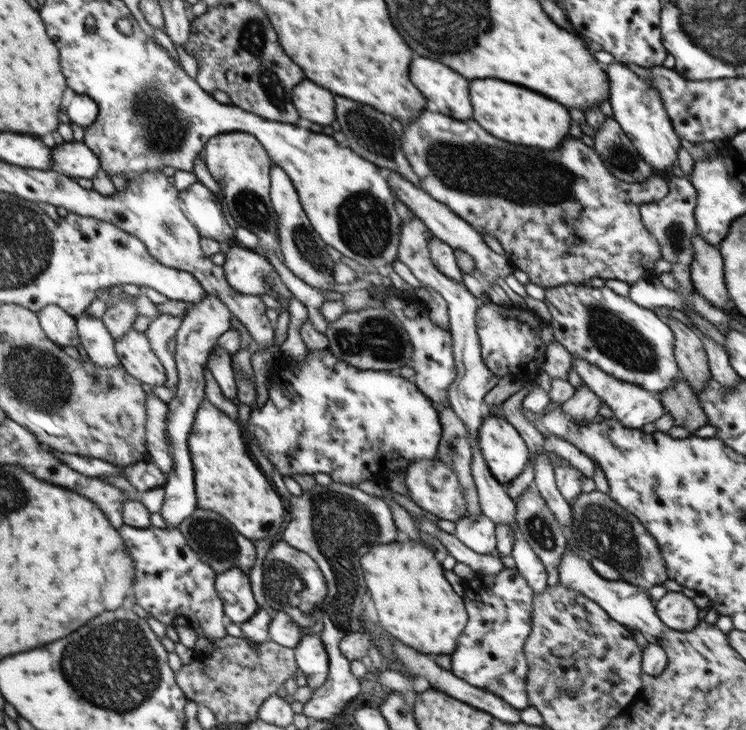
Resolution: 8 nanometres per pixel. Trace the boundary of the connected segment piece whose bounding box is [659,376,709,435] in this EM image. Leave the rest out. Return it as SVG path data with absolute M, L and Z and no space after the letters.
M682 376L659 396L663 407L672 416L674 424L685 428L690 434L696 435L700 428L709 424L698 394Z

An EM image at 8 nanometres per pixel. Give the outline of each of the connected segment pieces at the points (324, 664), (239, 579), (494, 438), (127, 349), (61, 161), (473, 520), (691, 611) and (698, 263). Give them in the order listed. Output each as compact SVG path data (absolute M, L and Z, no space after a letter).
M320 634L304 635L294 652L297 666L307 678L307 686L312 690L320 688L329 673L329 656Z
M232 567L232 569L216 576L215 589L223 602L226 616L239 625L250 620L259 609L254 599L249 574Z
M487 414L479 428L482 456L498 482L508 485L527 467L530 451L505 418Z
M130 327L124 336L115 340L114 346L120 364L134 378L152 386L165 384L167 372L145 332Z
M82 141L64 142L63 145L51 143L52 169L58 170L68 178L92 179L101 169L98 156Z
M486 516L462 517L455 522L455 535L462 544L478 554L498 556L495 527L497 526Z
M668 591L655 605L656 612L668 629L692 631L701 621L698 619L699 608L682 592Z
M699 234L692 237L694 258L691 277L694 288L712 306L725 308L730 296L725 285L723 258L718 246L708 244Z

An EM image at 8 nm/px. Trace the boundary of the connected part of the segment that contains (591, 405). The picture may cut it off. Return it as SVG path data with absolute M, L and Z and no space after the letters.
M584 383L575 387L575 393L561 404L560 409L574 418L580 425L592 423L598 414L602 402L601 398Z

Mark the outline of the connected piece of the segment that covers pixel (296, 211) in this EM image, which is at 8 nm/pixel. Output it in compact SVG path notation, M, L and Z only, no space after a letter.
M271 162L270 167L271 187L269 195L271 196L273 209L277 214L278 240L280 244L278 254L281 255L285 265L300 280L304 280L308 286L318 288L324 293L332 291L335 283L333 277L335 262L326 251L326 243L312 228L311 222L302 208L299 194L288 175L278 165L274 165L274 162Z

